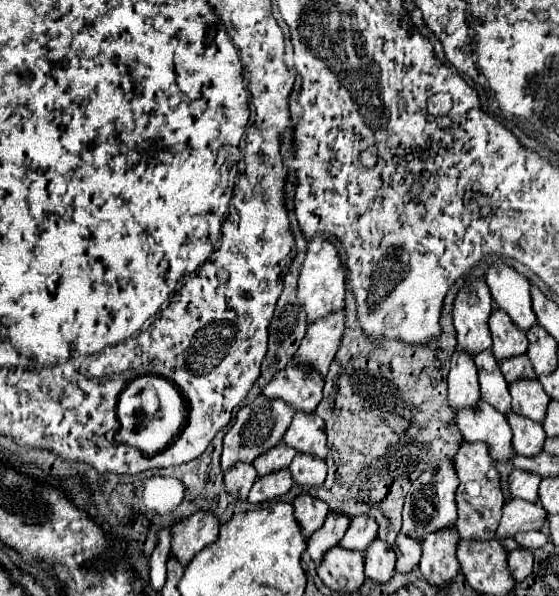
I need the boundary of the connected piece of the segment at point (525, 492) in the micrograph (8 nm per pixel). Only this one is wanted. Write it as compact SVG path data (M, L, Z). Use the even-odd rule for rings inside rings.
M513 469L509 475L509 491L515 499L523 499L529 503L537 501L537 489L539 489L541 477L535 473L525 473L519 469Z

